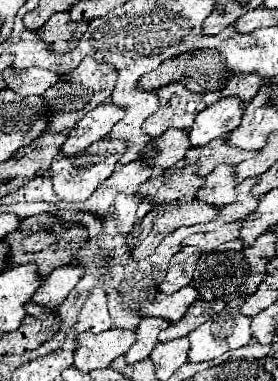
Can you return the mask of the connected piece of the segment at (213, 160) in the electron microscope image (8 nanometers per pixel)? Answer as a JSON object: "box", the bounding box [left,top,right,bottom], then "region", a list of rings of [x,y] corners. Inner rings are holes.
{"box":[174,139,254,177],"region":[[[216,139],[210,141],[202,147],[194,147],[186,153],[186,159],[182,159],[180,163],[174,165],[174,169],[182,169],[182,167],[190,167],[194,165],[200,177],[206,177],[216,165],[226,163],[226,165],[236,165],[244,159],[248,159],[250,155],[254,155],[254,151],[242,151],[236,147],[226,147],[224,139]]]}

